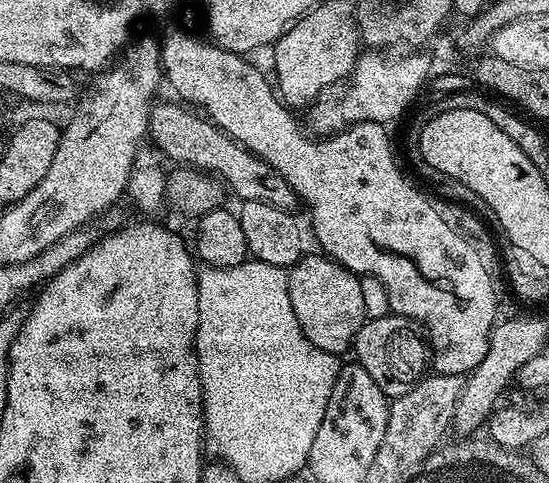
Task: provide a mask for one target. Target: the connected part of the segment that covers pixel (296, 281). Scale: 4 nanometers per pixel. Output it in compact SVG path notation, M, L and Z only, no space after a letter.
M322 252L314 253L308 253L290 267L289 304L293 304L293 316L297 316L297 324L310 342L325 352L343 356L354 347L357 332L367 318L361 300L360 275L346 270L340 262Z

